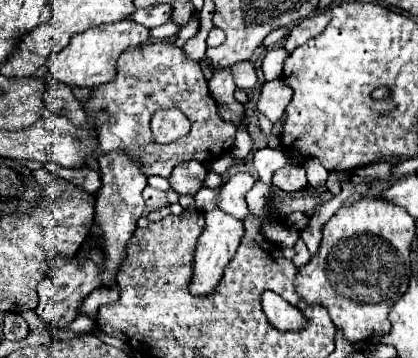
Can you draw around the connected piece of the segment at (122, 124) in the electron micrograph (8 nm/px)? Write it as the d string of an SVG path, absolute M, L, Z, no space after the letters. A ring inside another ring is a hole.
M156 41L146 47L124 51L116 67L116 79L112 83L94 87L94 97L86 103L88 115L96 111L96 107L106 107L106 111L112 115L112 123L108 123L108 127L100 127L100 153L124 151L140 165L144 175L170 177L172 169L182 161L206 161L232 151L236 127L220 117L214 99L208 93L200 63L188 59L182 49L168 41ZM168 107L180 109L190 119L192 131L184 139L162 145L152 137L150 119L154 111Z

